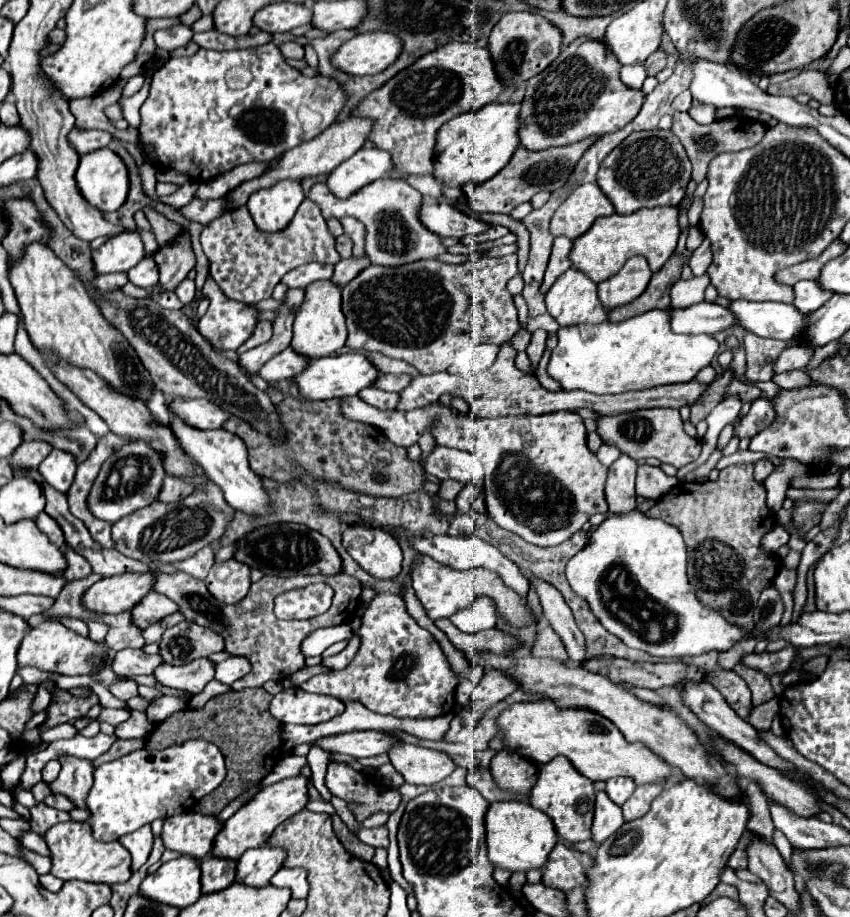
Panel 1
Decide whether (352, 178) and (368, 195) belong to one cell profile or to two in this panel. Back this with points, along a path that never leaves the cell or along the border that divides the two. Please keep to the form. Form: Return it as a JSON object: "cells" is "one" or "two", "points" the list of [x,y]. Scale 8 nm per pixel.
{"cells":"two","points":[[326,182],[335,196],[348,198],[355,192],[358,192],[363,186],[379,178],[390,176]]}

